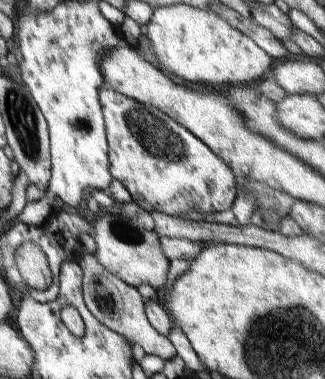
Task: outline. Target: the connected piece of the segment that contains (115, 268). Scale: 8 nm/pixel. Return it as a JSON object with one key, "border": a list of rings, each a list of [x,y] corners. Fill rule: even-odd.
{"border":[[[100,210],[96,214],[96,220],[90,222],[92,232],[88,232],[94,238],[94,258],[96,262],[108,270],[110,274],[114,274],[118,280],[126,282],[128,286],[138,286],[138,284],[148,284],[152,286],[154,292],[160,292],[162,288],[166,288],[168,278],[166,278],[166,270],[168,270],[168,258],[162,254],[160,250],[160,242],[156,232],[148,232],[142,230],[134,224],[134,220],[124,218],[120,214],[114,214],[112,210]]]}

